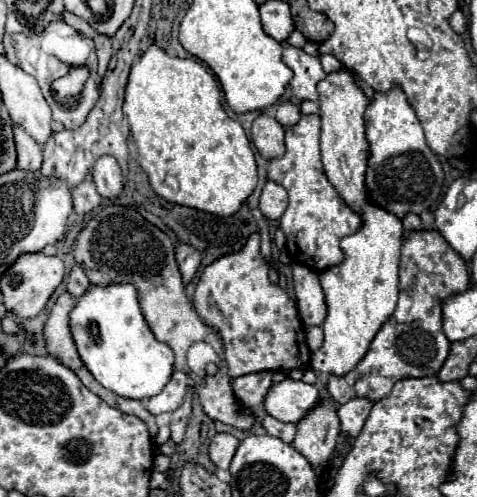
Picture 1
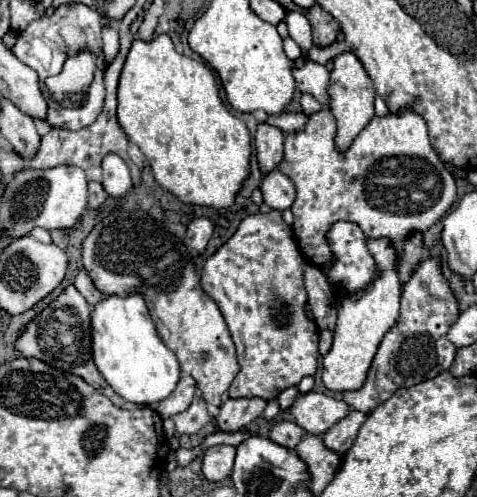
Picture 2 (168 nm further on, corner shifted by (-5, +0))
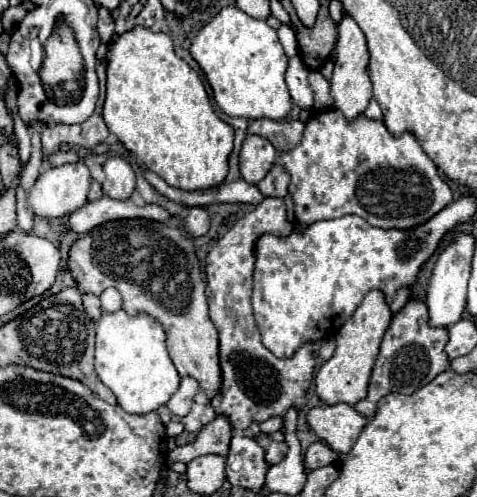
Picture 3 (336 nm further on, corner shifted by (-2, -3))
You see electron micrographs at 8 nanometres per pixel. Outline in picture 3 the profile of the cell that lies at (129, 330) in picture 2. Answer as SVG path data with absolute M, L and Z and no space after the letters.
M118 310L114 314L102 314L102 318L96 324L94 368L96 368L96 374L102 380L102 384L106 384L114 392L118 404L126 412L138 414L138 416L154 412L160 406L164 406L170 400L170 396L178 390L178 384L180 384L180 376L178 376L178 372L168 356L168 350L166 350L166 332L164 332L162 324L158 324L158 320L154 320L148 314L130 316L124 310Z

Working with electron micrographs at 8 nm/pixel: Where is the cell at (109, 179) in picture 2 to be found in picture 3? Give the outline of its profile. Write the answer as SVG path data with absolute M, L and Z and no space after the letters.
M108 158L104 164L106 180L102 182L104 194L116 200L126 200L136 188L136 176L132 166L124 158Z

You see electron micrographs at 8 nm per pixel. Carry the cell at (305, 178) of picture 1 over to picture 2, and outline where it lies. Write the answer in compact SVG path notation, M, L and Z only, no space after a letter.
M321 109L309 117L305 129L285 135L285 157L277 167L285 173L295 189L297 197L291 207L293 211L293 235L303 253L303 257L317 265L327 267L335 261L333 251L329 249L327 233L337 221L349 221L361 227L369 237L389 237L399 247L405 237L413 231L427 231L437 219L441 219L453 205L457 197L457 187L453 175L445 169L443 161L431 147L425 119L411 109L401 109L399 113L389 113L383 117L373 117L369 125L359 133L347 153L337 153L333 145L335 137L335 117L329 109Z

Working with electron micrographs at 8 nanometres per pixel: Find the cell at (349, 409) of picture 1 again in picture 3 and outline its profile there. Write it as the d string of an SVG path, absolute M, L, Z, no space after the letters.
M314 442L304 452L304 460L302 460L304 472L308 474L308 472L312 472L316 468L322 468L326 464L334 464L336 458L338 458L338 454L332 452L328 446L324 446L322 442Z

